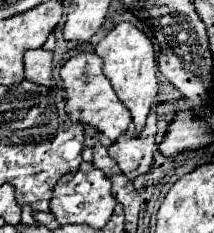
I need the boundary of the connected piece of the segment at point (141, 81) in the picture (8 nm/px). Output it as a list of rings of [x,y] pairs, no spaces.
[[[119,23],[95,47],[95,53],[103,59],[105,63],[103,71],[107,79],[111,81],[117,97],[131,111],[135,135],[141,135],[145,127],[145,119],[151,107],[155,105],[155,95],[157,95],[157,61],[155,61],[155,49],[153,49],[151,39],[143,31],[133,27],[131,23]]]

